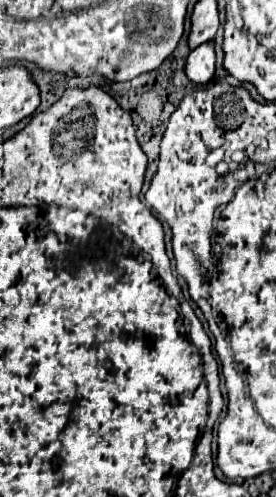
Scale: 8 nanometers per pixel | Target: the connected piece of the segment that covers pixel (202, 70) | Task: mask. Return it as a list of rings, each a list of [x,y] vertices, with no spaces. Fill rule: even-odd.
[[[204,42],[194,48],[186,60],[186,74],[194,84],[206,84],[214,76],[216,52],[214,42]]]

